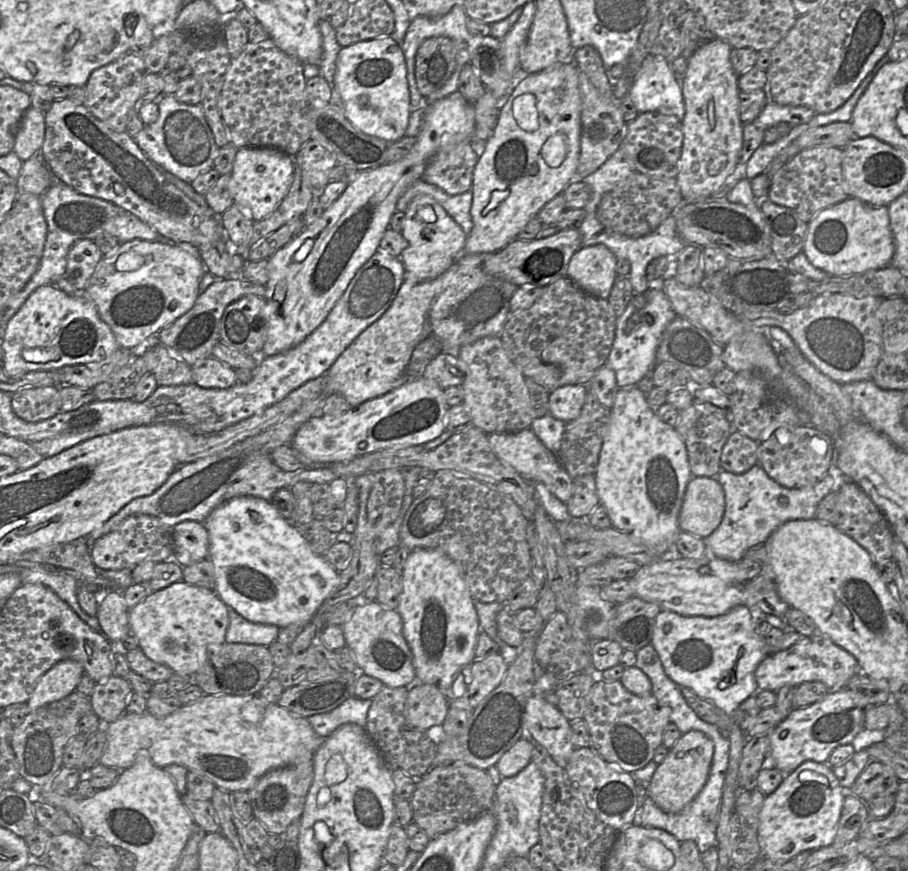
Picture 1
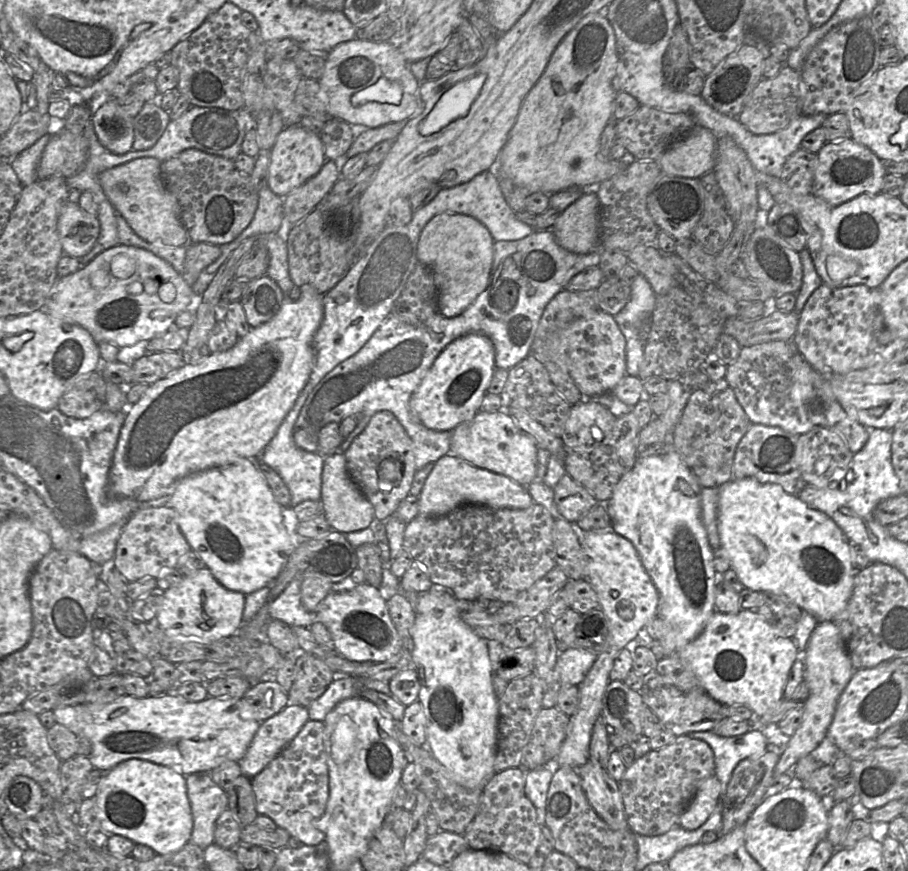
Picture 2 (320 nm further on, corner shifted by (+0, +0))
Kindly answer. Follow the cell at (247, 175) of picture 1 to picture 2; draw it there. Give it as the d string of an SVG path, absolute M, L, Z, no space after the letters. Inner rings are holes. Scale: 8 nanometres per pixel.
M300 125L285 127L277 135L270 149L267 185L273 193L285 197L316 175L325 161L324 145L320 134L304 129Z

